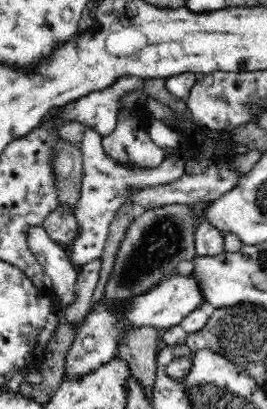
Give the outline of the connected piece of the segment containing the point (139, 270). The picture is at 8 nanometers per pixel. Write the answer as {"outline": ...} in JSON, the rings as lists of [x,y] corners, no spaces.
{"outline":[[[184,204],[156,207],[156,210],[141,210],[130,223],[124,242],[120,244],[120,252],[112,270],[112,276],[105,286],[104,300],[106,307],[114,315],[124,315],[136,296],[158,286],[164,274],[172,274],[180,262],[196,258],[195,232],[196,220],[192,210]]]}

